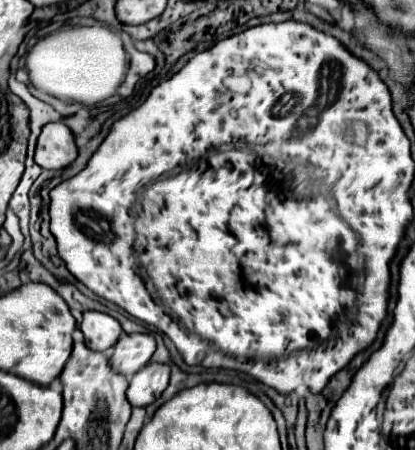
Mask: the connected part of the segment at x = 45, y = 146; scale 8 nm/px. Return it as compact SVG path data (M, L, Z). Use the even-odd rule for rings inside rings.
M61 121L45 125L37 141L35 163L43 169L63 169L71 165L75 157L77 145L71 129Z

